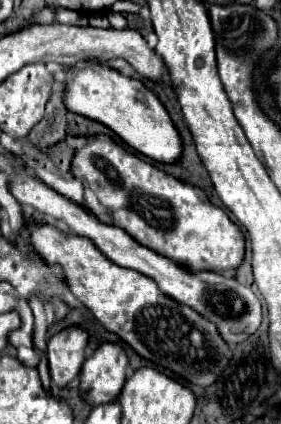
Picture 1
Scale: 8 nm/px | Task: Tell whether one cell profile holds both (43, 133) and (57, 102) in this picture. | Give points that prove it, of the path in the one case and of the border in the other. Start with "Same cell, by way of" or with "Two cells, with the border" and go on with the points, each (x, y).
Same cell, by way of (56, 125)

